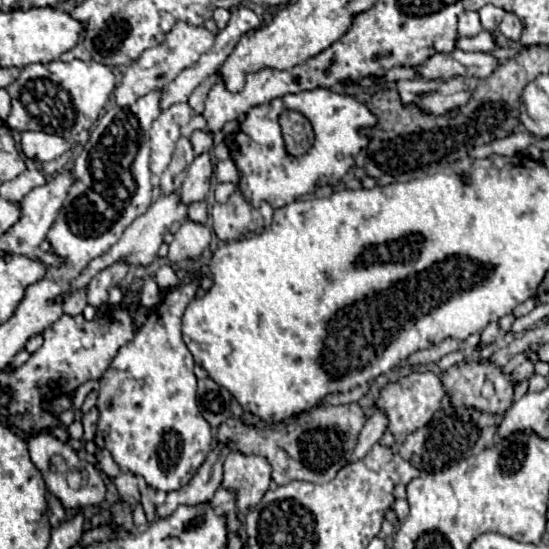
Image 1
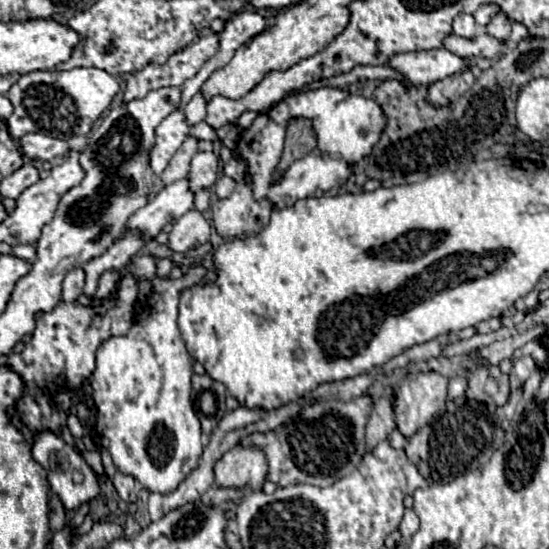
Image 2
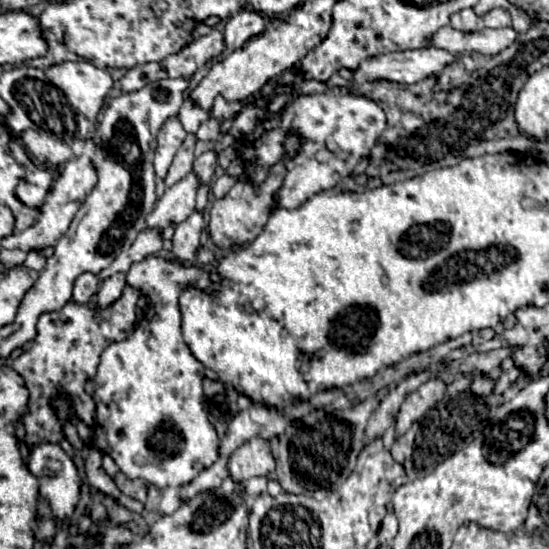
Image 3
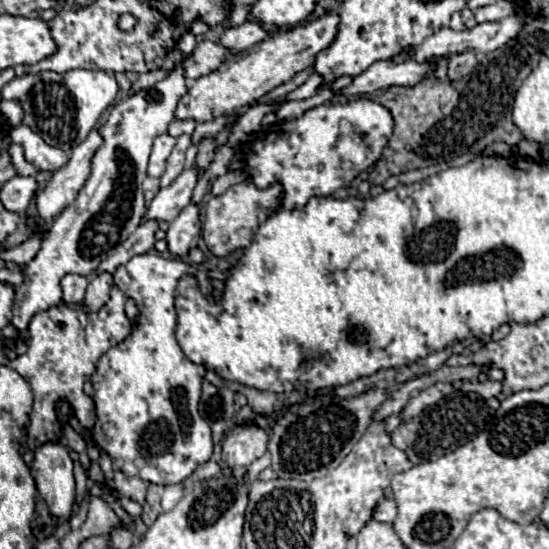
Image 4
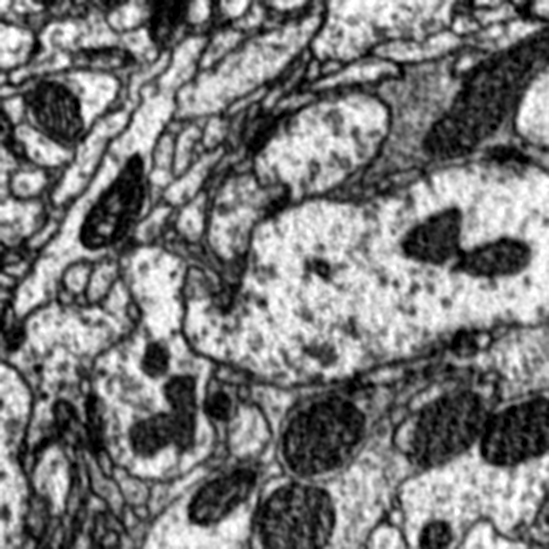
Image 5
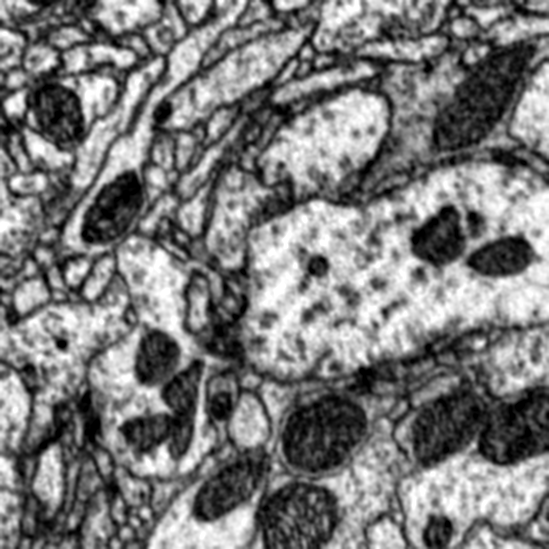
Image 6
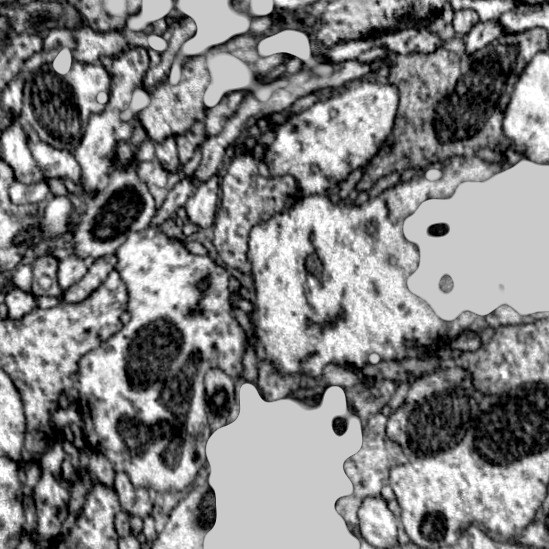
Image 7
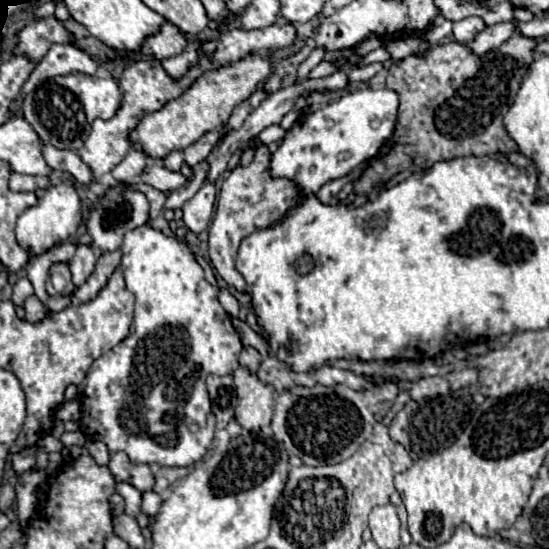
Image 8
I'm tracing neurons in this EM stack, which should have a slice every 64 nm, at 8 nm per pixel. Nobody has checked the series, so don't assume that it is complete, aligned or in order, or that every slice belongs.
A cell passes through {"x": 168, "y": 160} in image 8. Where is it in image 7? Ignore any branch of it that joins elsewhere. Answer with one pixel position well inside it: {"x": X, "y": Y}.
{"x": 167, "y": 154}

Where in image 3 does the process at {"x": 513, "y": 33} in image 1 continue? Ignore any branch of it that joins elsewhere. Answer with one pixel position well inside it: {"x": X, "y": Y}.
{"x": 500, "y": 18}

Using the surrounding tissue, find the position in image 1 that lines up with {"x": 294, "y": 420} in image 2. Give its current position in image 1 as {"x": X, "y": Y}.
{"x": 298, "y": 422}

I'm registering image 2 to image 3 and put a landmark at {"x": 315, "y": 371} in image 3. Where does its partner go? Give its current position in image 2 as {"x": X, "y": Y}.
{"x": 307, "y": 363}

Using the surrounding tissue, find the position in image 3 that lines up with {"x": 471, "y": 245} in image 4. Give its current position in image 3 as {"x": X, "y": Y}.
{"x": 472, "y": 239}

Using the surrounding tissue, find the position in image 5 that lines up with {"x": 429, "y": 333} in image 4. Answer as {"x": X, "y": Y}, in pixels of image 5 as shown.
{"x": 428, "y": 328}

